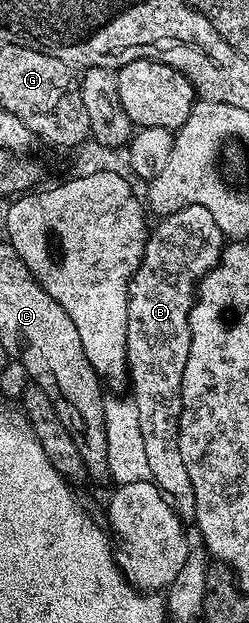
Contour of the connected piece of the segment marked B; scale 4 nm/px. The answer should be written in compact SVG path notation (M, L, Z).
M185 204L176 212L159 221L151 229L144 247L144 257L128 287L126 306L126 354L128 355L128 380L132 392L130 398L138 410L138 426L142 426L142 443L146 450L146 462L150 462L151 481L168 497L176 515L188 522L196 515L194 490L186 466L182 466L182 454L178 450L178 426L182 406L182 370L186 370L186 358L190 354L190 326L188 315L196 300L200 279L214 267L224 253L226 238L218 230L218 222L206 210L206 206Z

